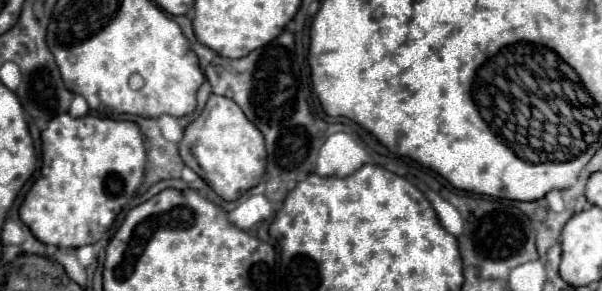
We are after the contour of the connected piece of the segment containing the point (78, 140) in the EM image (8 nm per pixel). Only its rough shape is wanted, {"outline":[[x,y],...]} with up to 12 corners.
{"outline":[[59,113],[19,207],[45,245],[97,243],[141,185],[139,125]]}

